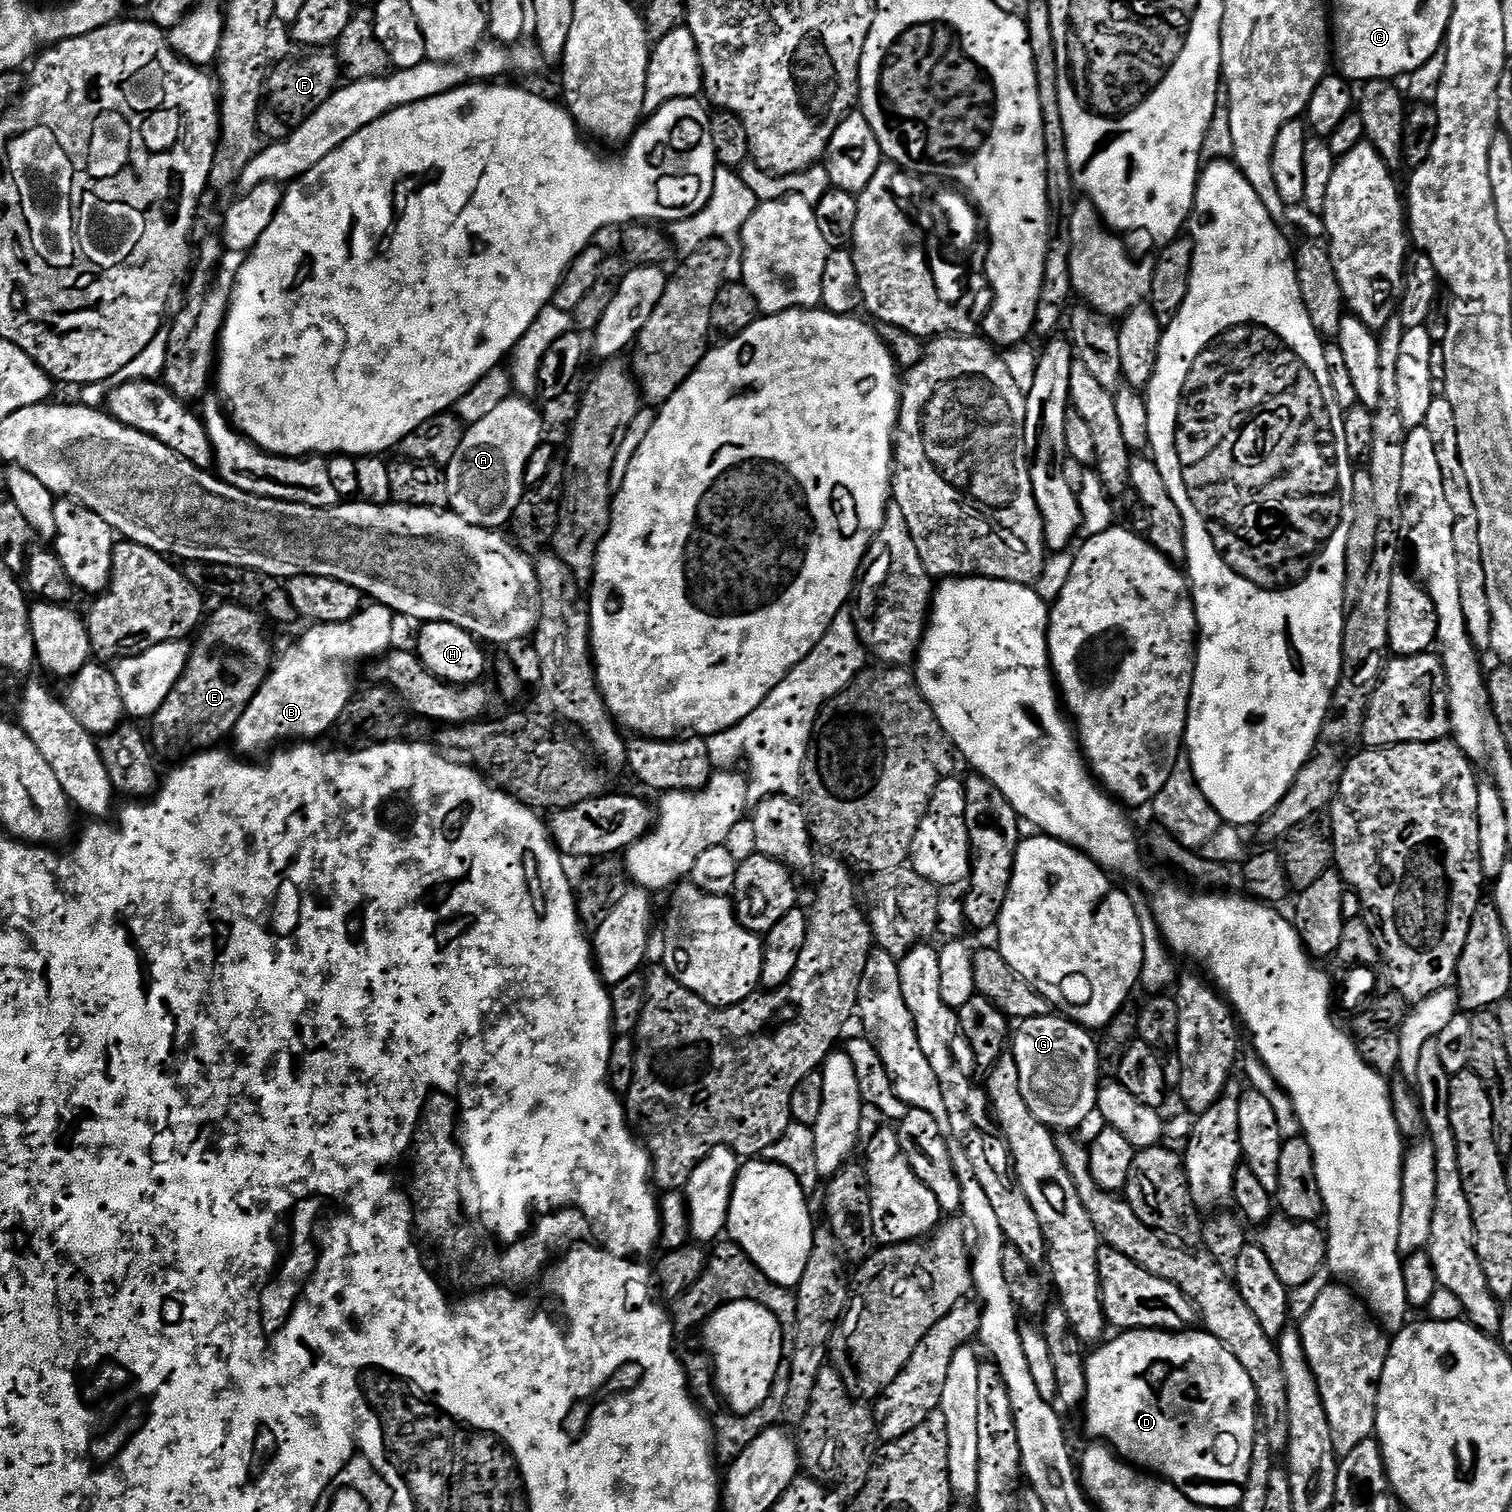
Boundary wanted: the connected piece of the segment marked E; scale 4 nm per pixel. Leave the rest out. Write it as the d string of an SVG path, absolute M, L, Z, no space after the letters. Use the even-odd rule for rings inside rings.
M221 603L207 617L206 624L209 628L203 629L204 644L191 649L188 665L184 667L184 673L178 678L178 682L170 690L166 702L162 702L160 709L150 718L152 732L150 728L150 744L157 753L160 752L180 752L196 736L196 748L208 750L219 740L224 740L233 735L236 731L238 718L250 706L254 694L260 690L264 680L274 663L272 656L272 644L268 641L268 636L264 633L265 621L260 613L244 607L242 604Z

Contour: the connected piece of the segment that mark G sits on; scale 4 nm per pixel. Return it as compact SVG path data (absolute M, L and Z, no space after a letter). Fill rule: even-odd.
M1059 1014L1035 1016L1019 1021L1015 1025L1010 1040L1010 1055L1018 1062L1018 1082L1030 1114L1038 1118L1047 1128L1053 1130L1076 1130L1079 1124L1088 1120L1088 1115L1096 1112L1096 1099L1100 1093L1100 1052L1096 1049L1096 1040L1091 1031L1080 1027L1073 1020L1065 1020Z

